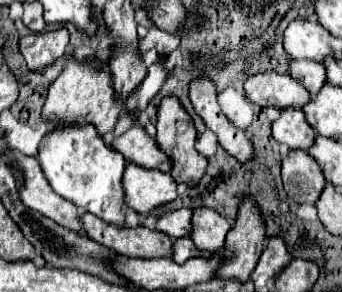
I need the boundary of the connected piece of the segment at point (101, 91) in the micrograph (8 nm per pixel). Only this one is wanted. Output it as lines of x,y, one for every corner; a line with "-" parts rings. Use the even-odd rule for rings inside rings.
95,55
83,57
83,59
69,57
65,61
61,75
49,85
49,95
43,105
41,115
45,119
79,123
79,125
91,123
97,127
97,131
101,135
105,135
107,131
111,131
115,127
115,121
123,111
123,105
121,105
121,101
117,101
117,93
111,85
111,79
113,79
111,73
107,71
107,67
101,65
101,61
97,61

